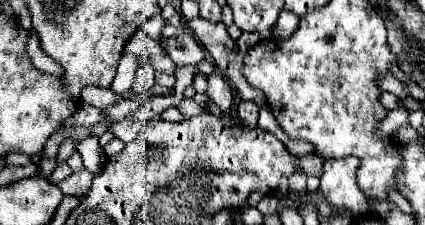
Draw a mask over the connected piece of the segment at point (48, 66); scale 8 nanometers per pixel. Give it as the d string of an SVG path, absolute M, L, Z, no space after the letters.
M29 31L31 37L29 37L29 43L27 43L27 53L33 61L33 65L43 71L43 73L49 73L49 75L55 75L55 77L61 77L61 67L55 65L55 61L51 57L47 57L41 47L39 47L39 41L37 41L37 35L35 31Z

